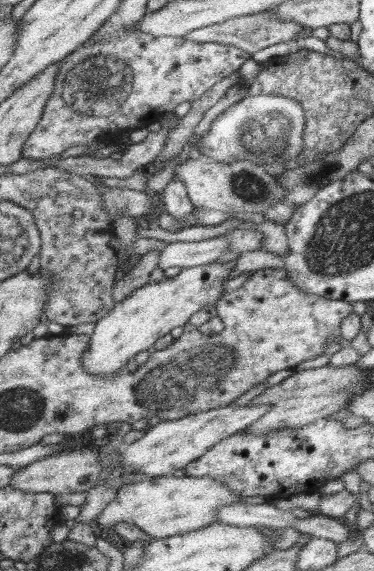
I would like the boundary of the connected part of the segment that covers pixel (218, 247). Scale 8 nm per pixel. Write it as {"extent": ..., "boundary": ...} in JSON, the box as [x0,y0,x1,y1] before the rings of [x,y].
{"extent":[159,236,229,271],"boundary":[[[226,236],[194,242],[174,242],[162,246],[159,264],[163,271],[169,267],[191,268],[214,263],[229,249]]]}

